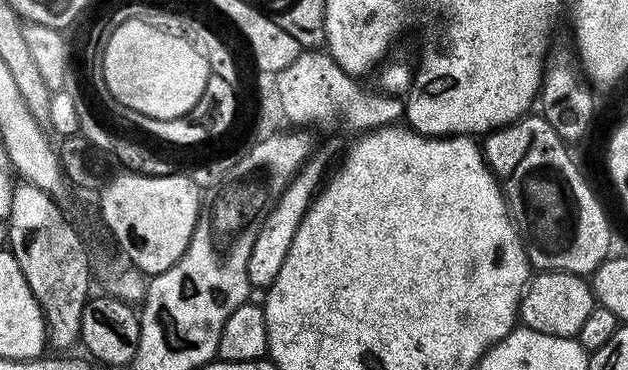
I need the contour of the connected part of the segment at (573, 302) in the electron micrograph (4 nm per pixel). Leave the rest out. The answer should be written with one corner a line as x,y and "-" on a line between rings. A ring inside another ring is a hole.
539,271
526,286
522,293
522,301
518,303
518,319
521,327
531,328
540,334
552,334
560,338
577,337
580,326
588,319
588,314
596,307
596,297
591,281
584,276
577,276
571,272

